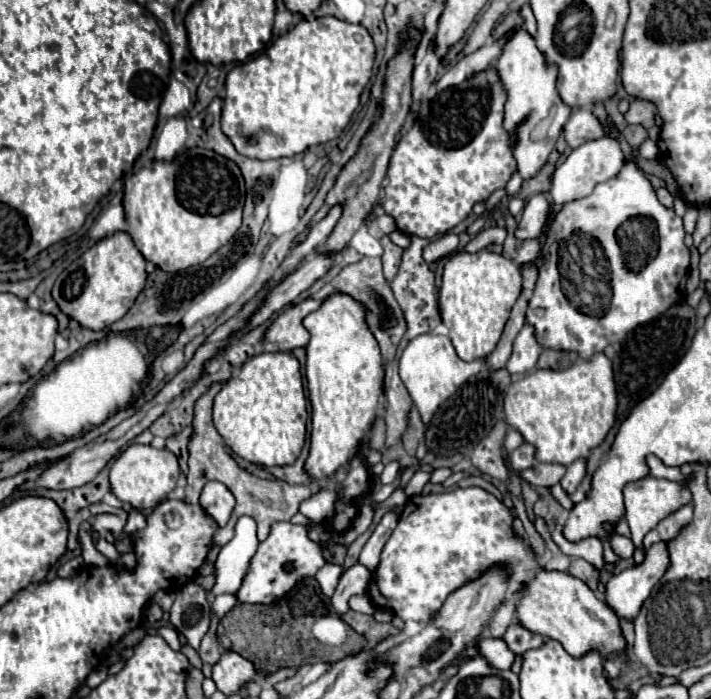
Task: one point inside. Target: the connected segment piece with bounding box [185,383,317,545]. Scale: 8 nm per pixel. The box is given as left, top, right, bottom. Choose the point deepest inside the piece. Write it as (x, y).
(268, 502)

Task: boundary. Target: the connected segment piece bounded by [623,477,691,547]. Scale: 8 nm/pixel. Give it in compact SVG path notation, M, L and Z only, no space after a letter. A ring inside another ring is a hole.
M645 477L641 481L629 483L623 489L625 495L625 519L631 527L631 537L635 547L639 547L639 541L644 538L649 529L653 529L661 519L667 515L675 513L683 505L691 503L691 491L687 483L677 483L677 481L667 481L667 479L655 479L655 477Z

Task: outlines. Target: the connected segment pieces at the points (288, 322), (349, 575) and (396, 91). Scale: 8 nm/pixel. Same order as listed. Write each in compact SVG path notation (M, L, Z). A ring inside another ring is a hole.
M305 299L297 305L293 305L287 311L281 311L273 323L263 333L263 343L277 343L281 351L293 351L295 347L305 347L309 333L303 327L303 317L311 311L319 309L321 301Z
M355 563L349 569L345 569L345 573L341 575L341 581L337 585L337 591L335 591L333 599L331 599L333 607L337 609L339 615L343 615L349 609L347 601L349 601L351 595L367 593L369 581L371 581L371 571L365 565Z
M415 49L413 53L397 53L397 57L389 63L387 67L387 79L385 79L385 95L383 95L383 115L379 117L379 121L369 129L369 133L365 135L365 139L361 141L361 147L359 151L355 153L355 157L345 165L345 169L341 171L341 175L337 177L337 183L335 187L329 191L327 199L325 199L325 205L319 209L319 213L313 217L311 225L315 221L319 221L321 217L325 217L325 213L329 211L329 207L333 205L341 205L343 207L343 215L341 215L341 221L337 223L337 227L333 229L331 237L327 239L325 243L325 249L337 249L337 251L343 251L347 247L347 243L351 241L353 233L363 225L363 221L367 219L367 215L371 213L371 209L379 203L379 193L381 193L381 183L383 183L383 177L387 173L387 165L389 165L389 157L393 153L393 145L395 145L395 135L399 133L399 129L403 127L407 115L409 115L409 107L411 107L411 73L413 73L413 55L415 55Z

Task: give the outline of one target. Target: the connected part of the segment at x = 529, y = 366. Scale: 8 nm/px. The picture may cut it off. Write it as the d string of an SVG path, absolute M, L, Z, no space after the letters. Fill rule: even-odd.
M525 325L519 335L515 337L515 343L513 343L513 353L507 361L507 369L509 373L519 373L519 375L525 375L529 371L535 369L535 363L541 355L541 347L535 339L535 333L533 333L533 327L531 325Z

